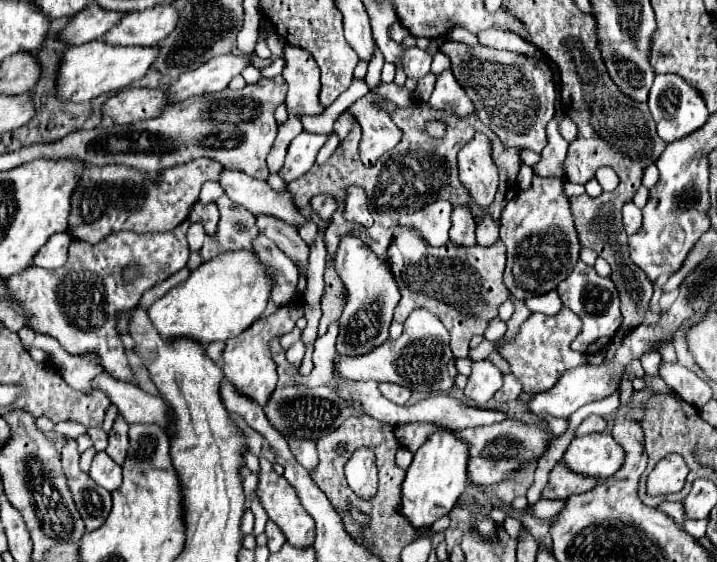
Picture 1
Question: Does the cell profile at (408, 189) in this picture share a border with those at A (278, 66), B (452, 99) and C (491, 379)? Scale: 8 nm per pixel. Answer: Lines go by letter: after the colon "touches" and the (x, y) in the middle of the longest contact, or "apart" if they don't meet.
A: apart
B: touches (450, 109)
C: apart

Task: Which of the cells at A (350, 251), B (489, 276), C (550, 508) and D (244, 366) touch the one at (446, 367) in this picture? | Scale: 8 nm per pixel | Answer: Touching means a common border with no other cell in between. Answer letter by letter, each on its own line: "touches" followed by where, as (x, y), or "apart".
A: touches (363, 353)
B: touches (439, 320)
C: apart
D: apart

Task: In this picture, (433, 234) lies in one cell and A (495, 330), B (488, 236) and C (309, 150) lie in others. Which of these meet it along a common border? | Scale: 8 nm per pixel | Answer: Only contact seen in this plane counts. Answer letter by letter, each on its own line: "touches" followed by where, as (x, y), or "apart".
A: apart
B: apart
C: apart

